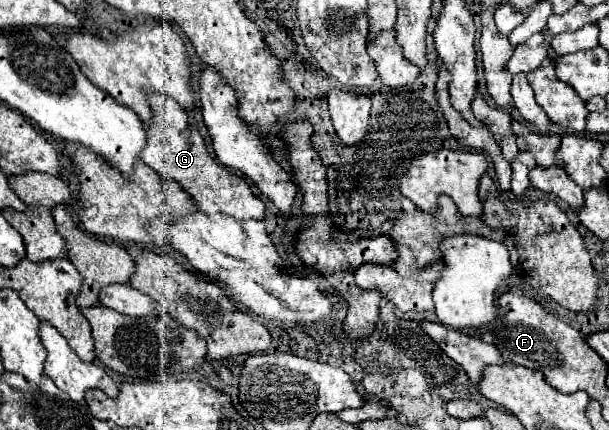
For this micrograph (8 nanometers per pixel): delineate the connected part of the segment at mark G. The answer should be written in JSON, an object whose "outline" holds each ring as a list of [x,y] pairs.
{"outline":[[[152,93],[150,105],[154,109],[154,121],[146,127],[148,145],[142,151],[142,161],[160,173],[164,179],[172,179],[180,183],[184,191],[188,191],[202,211],[208,215],[214,213],[228,213],[234,219],[266,219],[266,207],[260,197],[256,197],[250,185],[228,167],[220,165],[216,159],[208,155],[208,149],[202,141],[202,135],[190,123],[190,115],[168,95]]]}

